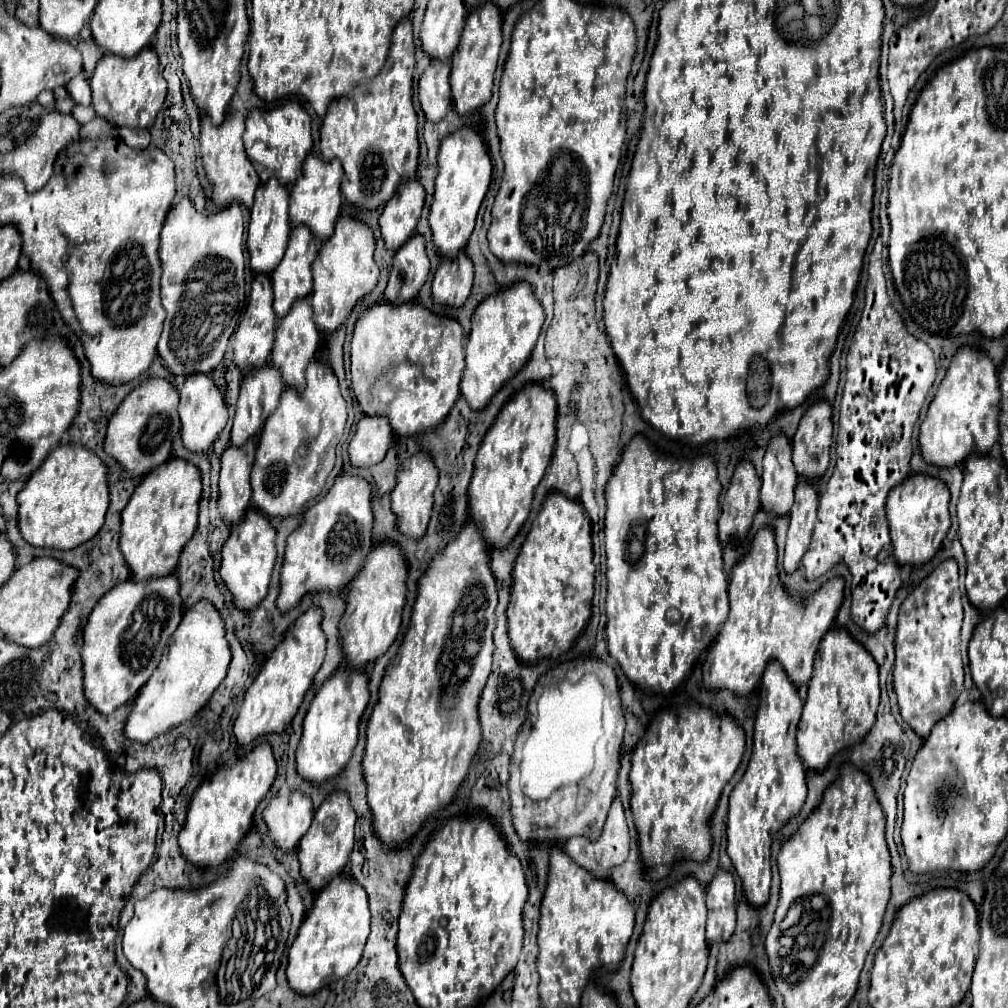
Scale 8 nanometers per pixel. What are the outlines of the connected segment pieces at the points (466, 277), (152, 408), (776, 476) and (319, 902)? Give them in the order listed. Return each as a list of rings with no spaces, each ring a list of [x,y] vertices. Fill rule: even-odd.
[[[460,252],[456,258],[444,258],[432,280],[434,302],[462,306],[470,294],[472,278],[474,266],[464,252]]]
[[[164,378],[144,380],[122,400],[110,418],[104,448],[122,464],[126,476],[146,476],[172,456],[172,438],[180,432],[180,418],[176,408],[178,390]]]
[[[784,434],[770,440],[762,466],[762,508],[772,514],[788,514],[798,474],[792,464],[790,440]]]
[[[336,876],[316,896],[314,908],[302,922],[288,952],[288,982],[296,992],[316,992],[348,976],[362,956],[370,932],[368,896],[354,878]]]

